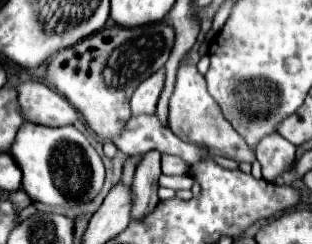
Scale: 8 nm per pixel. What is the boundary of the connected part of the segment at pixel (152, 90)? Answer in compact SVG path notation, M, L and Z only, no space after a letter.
M159 70L137 86L137 90L133 92L133 98L131 98L133 114L155 114L155 106L157 106L159 94L163 90L163 80L165 80L165 74L163 74L163 70Z

